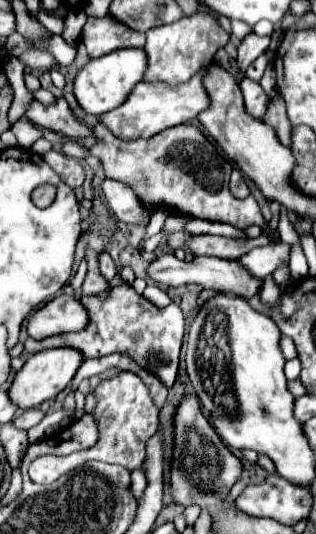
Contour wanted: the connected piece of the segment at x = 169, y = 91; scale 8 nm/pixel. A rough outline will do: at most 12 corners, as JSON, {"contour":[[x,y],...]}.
{"contour":[[207,70],[183,84],[139,82],[99,120],[121,140],[149,138],[209,108]]}

